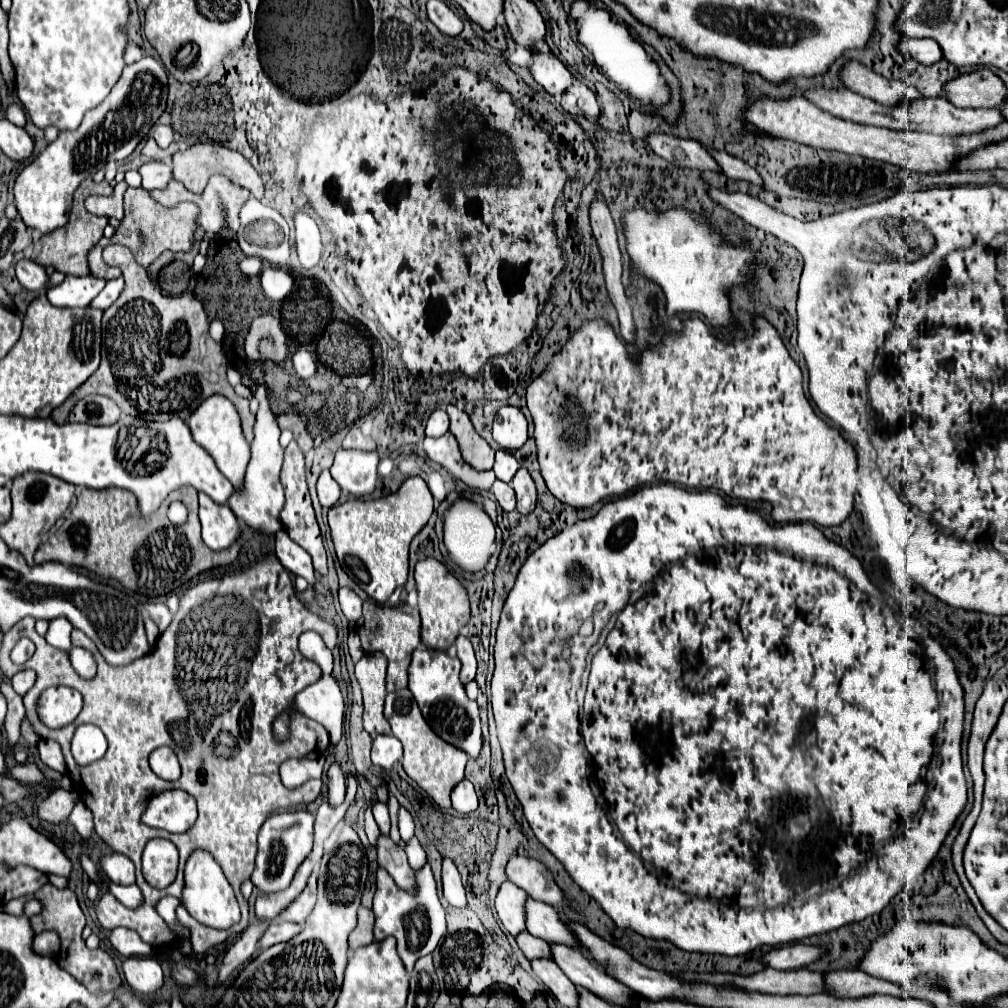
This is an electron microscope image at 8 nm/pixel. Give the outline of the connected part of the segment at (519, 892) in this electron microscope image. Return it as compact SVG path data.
M506 880L500 886L500 892L496 896L496 910L500 922L512 936L518 936L520 932L526 930L526 900L528 894L516 884Z

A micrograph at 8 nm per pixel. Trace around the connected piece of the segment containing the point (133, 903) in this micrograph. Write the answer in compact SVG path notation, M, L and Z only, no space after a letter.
M106 882L108 884L108 890L128 908L136 908L138 904L142 904L142 894L140 894L140 888L136 884L128 884L128 886L122 886L122 884L114 884L114 882Z

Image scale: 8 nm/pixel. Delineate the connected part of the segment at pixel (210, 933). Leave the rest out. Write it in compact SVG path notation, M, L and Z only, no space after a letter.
M178 906L178 922L190 930L190 938L196 954L206 954L220 942L224 942L232 932L232 930L216 930L216 928L198 924L184 906Z

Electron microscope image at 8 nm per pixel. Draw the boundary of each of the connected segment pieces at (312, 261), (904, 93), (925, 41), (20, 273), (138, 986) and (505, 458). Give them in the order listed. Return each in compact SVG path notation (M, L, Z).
M298 214L294 218L296 224L296 248L300 256L300 264L310 270L318 264L322 254L322 242L320 242L320 230L316 222L310 216Z
M852 60L844 66L842 80L852 92L866 96L866 98L870 98L878 104L884 104L884 106L898 106L898 104L914 102L914 100L922 98L918 88L904 84L900 80L890 82L884 76L868 70L866 66L862 66L856 60Z
M906 36L900 40L898 48L900 48L900 52L910 54L912 58L916 58L924 66L932 66L944 58L942 48L932 38L908 38Z
M22 258L22 260L16 262L14 270L16 270L18 282L20 282L26 290L38 290L38 292L46 290L46 282L48 282L46 270L44 270L40 264L36 264L34 260Z
M150 956L142 958L126 958L122 964L124 978L128 986L142 996L152 996L152 992L159 990L164 984L164 972L158 960Z
M498 450L496 452L496 462L494 462L494 468L492 470L494 470L494 474L496 474L498 480L510 484L518 468L520 468L518 460L508 450Z

